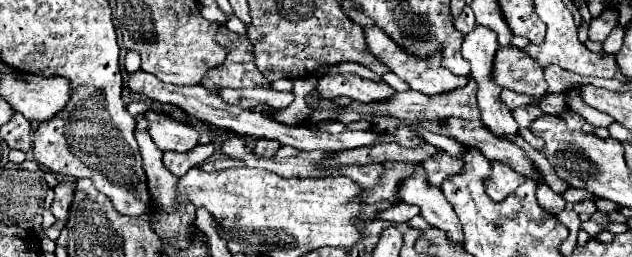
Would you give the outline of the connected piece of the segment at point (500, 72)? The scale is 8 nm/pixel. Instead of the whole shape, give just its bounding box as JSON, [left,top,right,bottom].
[494,45,548,97]

